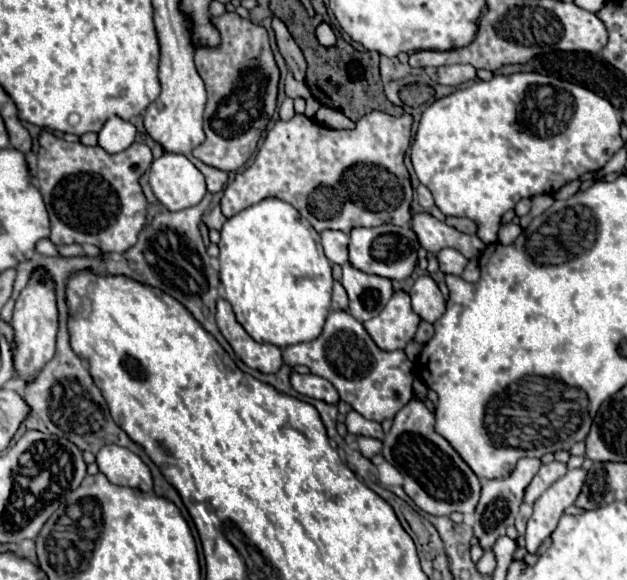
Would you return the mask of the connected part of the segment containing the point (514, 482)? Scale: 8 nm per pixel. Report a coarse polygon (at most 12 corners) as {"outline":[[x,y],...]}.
{"outline":[[540,458],[482,482],[472,530],[484,550],[514,524]]}

